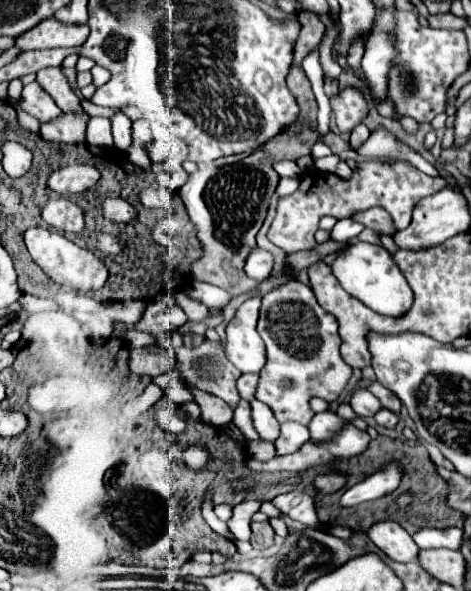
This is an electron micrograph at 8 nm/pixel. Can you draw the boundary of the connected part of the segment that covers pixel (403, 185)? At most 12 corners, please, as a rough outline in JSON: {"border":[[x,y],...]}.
{"border":[[359,162],[350,179],[304,171],[280,197],[268,239],[312,249],[322,215],[374,205],[406,229],[448,183],[410,163]]}

